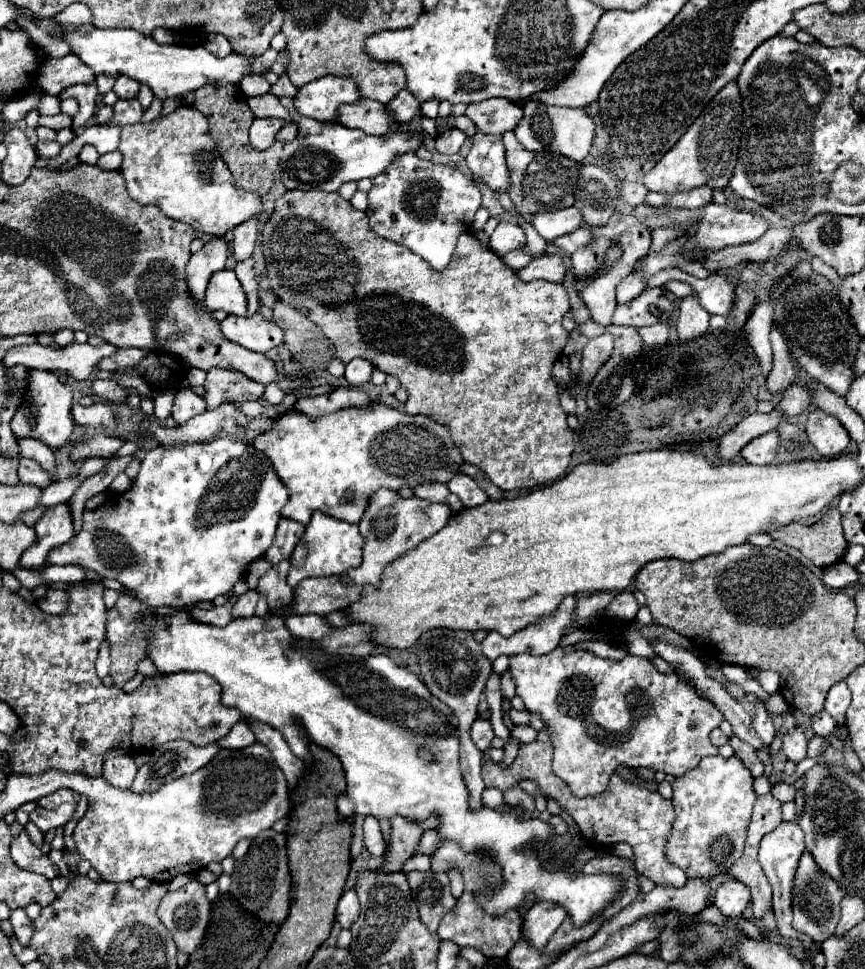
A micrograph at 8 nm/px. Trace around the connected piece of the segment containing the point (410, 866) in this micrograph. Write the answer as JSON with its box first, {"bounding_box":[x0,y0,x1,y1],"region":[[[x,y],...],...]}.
{"bounding_box":[402,855,431,874],"region":[[[415,855],[408,859],[403,866],[402,872],[408,874],[411,871],[428,871],[431,870],[431,858],[424,855]]]}

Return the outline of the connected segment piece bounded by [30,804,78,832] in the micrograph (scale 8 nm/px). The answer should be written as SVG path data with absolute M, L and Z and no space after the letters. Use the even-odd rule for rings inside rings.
M60 804L56 810L38 808L32 812L30 818L36 818L36 826L40 828L40 832L48 832L48 830L56 830L64 826L74 816L76 808L78 804Z

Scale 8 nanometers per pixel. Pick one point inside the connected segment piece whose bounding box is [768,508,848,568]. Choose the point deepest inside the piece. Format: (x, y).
(823, 542)

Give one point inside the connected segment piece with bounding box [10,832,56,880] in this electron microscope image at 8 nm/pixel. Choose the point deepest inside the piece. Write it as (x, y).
(26, 855)

